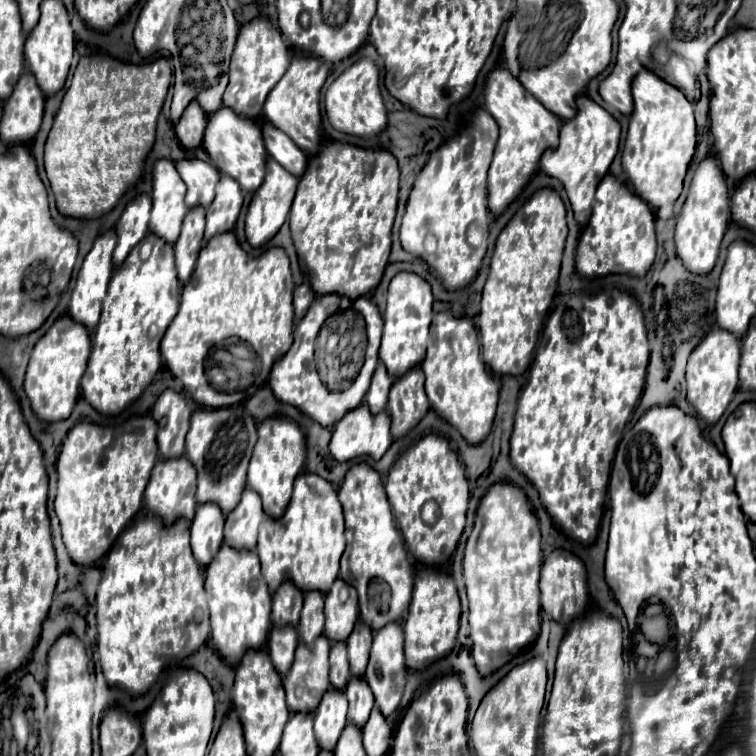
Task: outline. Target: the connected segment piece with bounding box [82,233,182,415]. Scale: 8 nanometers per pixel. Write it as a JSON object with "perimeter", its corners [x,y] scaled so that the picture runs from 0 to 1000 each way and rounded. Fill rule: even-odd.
{"perimeter":[[[196,308],[188,321],[190,327],[198,327],[193,337],[185,335],[188,324],[177,327],[169,343],[148,361],[148,369],[143,374],[143,390],[135,401],[135,417],[122,443],[122,467],[116,472],[116,485],[108,499],[108,525],[138,549],[156,549],[198,509],[206,491],[214,485],[212,448],[222,435],[222,427],[228,427],[228,422],[233,419],[238,403],[241,374],[233,364],[228,324],[220,321],[214,313],[206,313],[204,308]]]}

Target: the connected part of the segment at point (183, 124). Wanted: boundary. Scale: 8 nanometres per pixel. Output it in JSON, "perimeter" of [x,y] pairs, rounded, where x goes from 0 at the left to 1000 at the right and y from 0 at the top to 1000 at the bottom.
{"perimeter":[[[254,131],[249,136],[249,142],[243,144],[241,155],[230,163],[233,181],[238,184],[238,189],[246,197],[257,197],[257,194],[267,192],[265,184],[270,181],[270,157],[272,157],[272,149],[259,136],[259,131]]]}

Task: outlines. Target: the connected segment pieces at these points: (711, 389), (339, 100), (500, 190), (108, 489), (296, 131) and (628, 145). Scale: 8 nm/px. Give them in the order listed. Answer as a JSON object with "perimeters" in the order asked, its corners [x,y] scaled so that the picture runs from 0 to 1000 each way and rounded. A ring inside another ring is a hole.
{"perimeters":[[[[952,433],[937,438],[937,443],[921,456],[910,475],[907,504],[910,504],[910,530],[918,536],[926,554],[937,562],[947,560],[958,541],[963,538],[971,517],[976,512],[976,478],[979,478],[979,448]]],[[[479,75],[471,83],[466,83],[431,118],[429,142],[434,149],[437,165],[442,171],[447,171],[452,176],[463,176],[463,179],[476,179],[476,181],[500,179],[511,168],[511,142],[508,142],[500,115],[503,115],[500,112],[500,89],[492,83],[492,78]]],[[[659,89],[648,97],[640,118],[640,139],[661,168],[646,226],[646,274],[653,284],[661,284],[704,234],[720,197],[735,194],[743,160],[701,123],[696,123],[693,112],[669,89]]],[[[201,549],[172,552],[153,565],[135,565],[119,557],[106,557],[90,570],[74,610],[77,652],[71,663],[71,676],[79,687],[85,721],[90,724],[90,731],[95,734],[95,739],[101,739],[101,745],[111,745],[111,747],[127,745],[156,713],[167,692],[185,673],[190,644],[209,607],[206,570],[209,570],[209,557]]],[[[394,73],[386,78],[381,94],[368,107],[368,112],[357,120],[349,136],[349,155],[376,173],[399,200],[407,205],[418,205],[423,197],[423,118],[434,102],[431,83],[418,73]]],[[[849,89],[836,107],[836,126],[839,147],[833,152],[831,179],[823,197],[823,221],[839,253],[860,274],[870,276],[892,269],[902,253],[910,216],[921,194],[918,136],[910,134],[897,115],[876,107],[854,89]]]]}

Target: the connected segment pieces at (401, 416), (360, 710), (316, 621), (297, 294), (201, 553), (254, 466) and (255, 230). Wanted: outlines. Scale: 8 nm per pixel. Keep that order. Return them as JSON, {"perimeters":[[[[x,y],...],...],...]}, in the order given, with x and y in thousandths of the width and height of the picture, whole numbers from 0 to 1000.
{"perimeters":[[[[550,483],[545,491],[534,493],[516,512],[513,525],[513,549],[519,554],[519,575],[537,575],[569,541],[566,525],[561,520],[561,493]]],[[[466,893],[458,906],[458,919],[463,927],[460,954],[474,962],[481,962],[481,956],[487,954],[487,946],[495,935],[495,919],[492,919],[492,911],[487,909],[484,898]]],[[[423,782],[402,784],[402,803],[397,811],[397,821],[392,827],[397,848],[413,853],[413,848],[429,835],[429,787]]],[[[399,374],[389,382],[389,419],[392,419],[392,425],[397,425],[405,417],[415,393],[418,393],[418,388],[413,385],[413,380],[407,374]]],[[[267,665],[259,671],[251,694],[251,708],[254,708],[251,718],[257,737],[267,750],[272,750],[291,726],[296,716],[294,697],[296,697],[296,679],[286,665]]],[[[354,552],[341,562],[341,583],[328,618],[328,642],[344,655],[349,676],[357,684],[370,684],[386,655],[389,631],[402,620],[405,591],[397,565],[378,552]]],[[[360,208],[352,210],[349,239],[336,253],[336,261],[333,261],[333,266],[328,271],[328,282],[325,282],[325,313],[328,313],[333,327],[344,327],[352,319],[357,319],[368,308],[373,295],[381,290],[381,279],[384,279],[384,271],[386,271],[386,263],[389,263],[389,255],[392,255],[392,245],[394,245],[392,231],[378,226]]]]}

